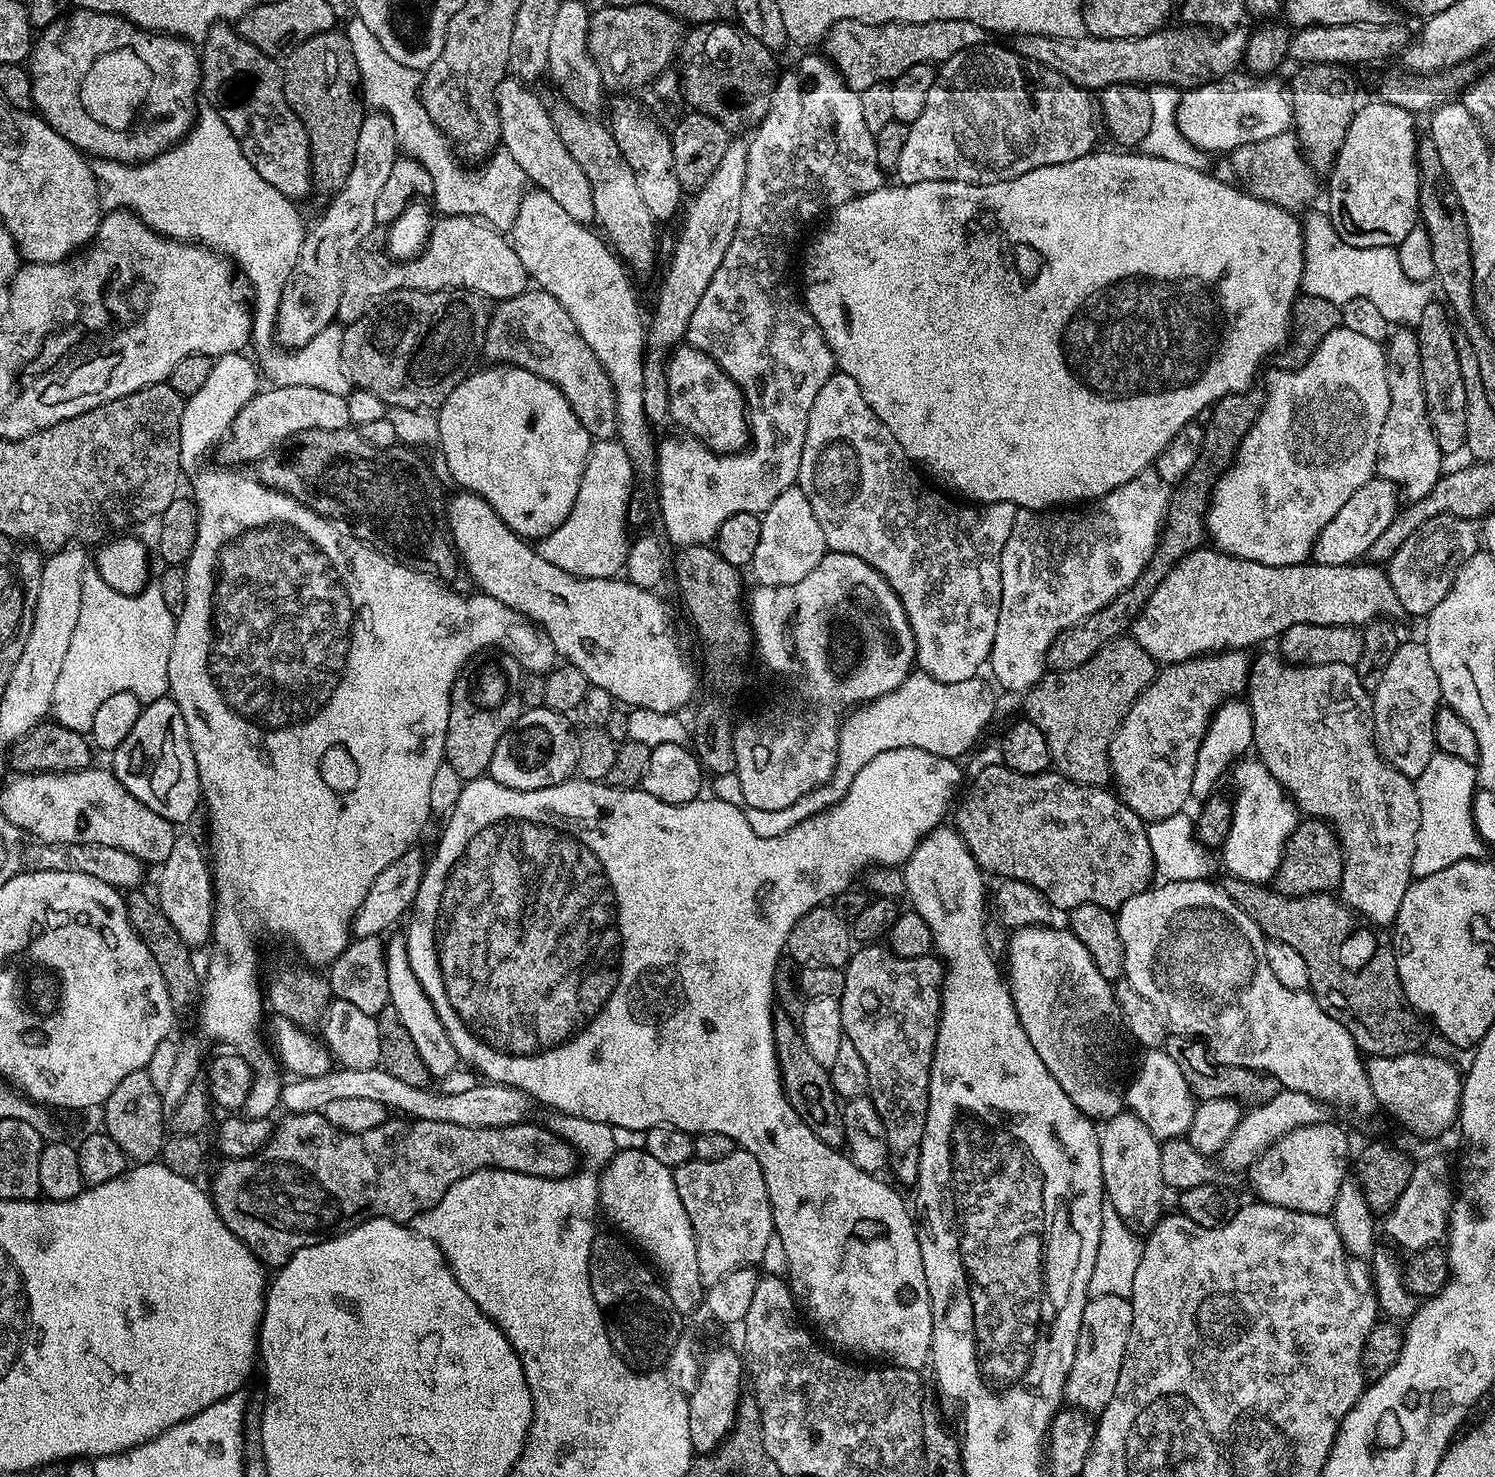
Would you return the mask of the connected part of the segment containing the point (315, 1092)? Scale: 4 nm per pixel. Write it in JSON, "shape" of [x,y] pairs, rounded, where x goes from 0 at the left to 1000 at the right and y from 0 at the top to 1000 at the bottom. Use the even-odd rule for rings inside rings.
{"shape":[[[252,722],[247,724],[234,724],[233,723],[222,723],[218,727],[200,729],[193,732],[188,736],[187,747],[188,749],[193,754],[197,754],[210,754],[216,752],[219,747],[223,746],[224,744],[229,743],[244,743],[249,744],[250,746],[255,746],[258,751],[266,752],[271,756],[289,760],[301,760],[302,762],[317,762],[318,764],[330,764],[330,762],[338,762],[348,761],[354,758],[354,753],[357,750],[356,743],[351,739],[345,736],[340,736],[338,734],[330,734],[328,733],[321,733],[318,737],[313,737],[304,741],[296,741],[290,739],[289,737],[276,736],[272,733],[267,732],[262,727]]]}

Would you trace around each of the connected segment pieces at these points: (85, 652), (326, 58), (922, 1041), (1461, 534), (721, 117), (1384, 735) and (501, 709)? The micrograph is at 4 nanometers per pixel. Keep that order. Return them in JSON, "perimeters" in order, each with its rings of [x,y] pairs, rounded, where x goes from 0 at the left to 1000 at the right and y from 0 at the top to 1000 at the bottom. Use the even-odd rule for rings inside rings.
{"perimeters":[[[[57,389],[52,424],[49,424],[47,440],[44,440],[39,462],[36,462],[34,487],[43,493],[59,497],[66,478],[74,471],[86,468],[94,475],[110,473],[118,421],[118,418],[114,416],[108,406],[106,395],[100,394],[91,403],[82,404],[64,389]]],[[[227,20],[210,23],[189,39],[190,66],[205,85],[209,105],[209,123],[212,128],[224,131],[234,118],[239,99],[239,88],[245,78],[241,61],[241,48],[232,24]]],[[[575,640],[571,644],[564,656],[565,670],[561,675],[563,695],[567,704],[571,705],[581,728],[580,741],[593,762],[594,791],[603,801],[612,802],[614,798],[615,774],[619,762],[622,722],[626,710],[626,696],[629,694],[629,670],[631,668],[631,652],[625,647],[617,649],[601,649],[593,640]]],[[[963,349],[954,353],[954,356],[951,356],[946,362],[940,364],[935,375],[932,375],[932,378],[927,383],[930,397],[932,397],[932,402],[935,402],[937,412],[944,417],[955,418],[955,415],[959,413],[959,410],[962,410],[962,408],[965,408],[965,405],[967,405],[967,402],[971,399],[974,385],[988,373],[989,357],[985,353],[979,352],[975,349]]],[[[480,15],[461,18],[457,22],[454,33],[454,53],[456,68],[458,65],[461,74],[472,77],[475,80],[483,83],[483,85],[488,88],[498,87],[500,84],[508,85],[514,76],[515,63],[518,59],[518,49],[520,48],[519,40],[514,32],[507,28],[507,26],[504,26],[492,16]]],[[[952,435],[948,436],[937,435],[930,445],[929,450],[924,454],[923,461],[918,472],[918,485],[920,495],[920,506],[926,514],[934,523],[937,523],[945,527],[950,525],[951,521],[957,517],[957,513],[962,508],[959,500],[959,489],[961,480],[964,479],[965,473],[962,462],[962,456],[959,456],[959,450],[957,449],[955,437]]],[[[324,440],[308,452],[302,465],[297,515],[311,529],[326,523],[333,500],[341,495],[348,485],[348,458],[348,449],[340,440]]]]}

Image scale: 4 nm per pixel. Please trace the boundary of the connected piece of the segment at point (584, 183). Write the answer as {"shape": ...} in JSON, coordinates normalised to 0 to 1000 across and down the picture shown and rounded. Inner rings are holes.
{"shape":[[[338,53],[332,62],[336,102],[340,103],[341,107],[344,107],[344,110],[346,110],[346,112],[349,112],[351,120],[355,124],[357,122],[359,124],[357,125],[361,129],[368,131],[368,134],[371,134],[371,137],[373,137],[373,139],[376,139],[376,142],[379,142],[379,145],[381,145],[381,148],[384,148],[388,152],[395,152],[398,150],[399,143],[395,123],[392,121],[392,118],[389,118],[389,112],[387,112],[387,110],[384,110],[381,102],[379,102],[379,99],[376,99],[376,93],[373,93],[373,88],[371,88],[371,83],[367,77],[367,70],[361,68],[353,60],[355,59],[350,54]]]}

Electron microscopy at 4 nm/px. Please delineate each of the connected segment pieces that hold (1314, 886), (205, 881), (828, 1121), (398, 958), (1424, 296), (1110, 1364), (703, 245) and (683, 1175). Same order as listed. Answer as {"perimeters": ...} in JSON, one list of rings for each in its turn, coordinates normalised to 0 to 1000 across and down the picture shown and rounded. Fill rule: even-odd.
{"perimeters":[[[[872,554],[860,570],[856,588],[852,594],[852,601],[860,607],[888,605],[896,602],[898,588],[899,575],[896,573],[894,561],[888,555]]],[[[118,565],[116,573],[111,584],[106,586],[107,599],[103,603],[108,619],[119,630],[119,635],[125,639],[126,643],[132,643],[142,635],[142,618],[143,617],[143,602],[142,601],[142,589],[140,580],[134,575],[134,571],[128,566]]],[[[517,684],[516,697],[519,718],[522,722],[522,733],[524,735],[524,740],[528,749],[531,749],[534,757],[536,757],[536,760],[539,760],[539,762],[544,765],[544,768],[551,775],[561,778],[565,775],[565,754],[563,745],[554,729],[554,724],[550,722],[550,719],[542,714],[542,710],[539,709],[535,699],[534,693],[525,685]]],[[[260,633],[258,636],[258,659],[260,660],[260,680],[266,687],[269,695],[272,695],[272,700],[274,700],[274,705],[277,705],[277,711],[280,711],[280,716],[285,720],[287,729],[300,729],[308,720],[308,714],[304,711],[304,705],[298,700],[298,695],[293,689],[288,676],[285,676],[285,670],[277,662],[277,657],[274,654],[273,640],[271,634]]],[[[874,143],[871,149],[872,155],[872,179],[870,196],[873,200],[886,202],[895,206],[899,206],[906,202],[913,202],[918,205],[924,214],[930,219],[946,222],[949,219],[951,212],[954,207],[959,205],[960,196],[957,191],[947,191],[943,190],[938,186],[936,179],[936,173],[934,168],[930,167],[906,167],[900,164],[898,164],[896,158],[892,156],[891,149],[889,148],[886,143]]],[[[740,876],[728,879],[724,890],[718,923],[716,925],[712,938],[712,948],[716,953],[723,953],[728,957],[735,957],[742,947],[745,947],[745,938],[748,938],[748,928],[751,928],[751,919],[753,919],[753,909],[757,900],[757,882],[755,878]]],[[[488,94],[486,104],[480,110],[480,115],[468,130],[462,133],[463,139],[457,144],[458,152],[455,154],[455,160],[449,168],[449,174],[447,176],[447,185],[444,187],[444,193],[441,195],[441,201],[439,203],[439,215],[432,219],[433,238],[431,242],[431,259],[429,261],[429,278],[434,288],[439,288],[447,284],[448,264],[445,240],[449,239],[460,228],[462,221],[462,213],[464,213],[475,188],[483,180],[488,164],[491,164],[491,156],[494,156],[494,145],[496,145],[496,129],[499,123],[499,110],[500,109],[500,95]]],[[[493,779],[486,781],[486,784],[480,784],[480,787],[464,784],[452,791],[449,797],[466,836],[469,869],[480,870],[490,861],[510,854],[512,841],[518,835],[516,814],[510,789],[507,789],[504,781]]]]}

